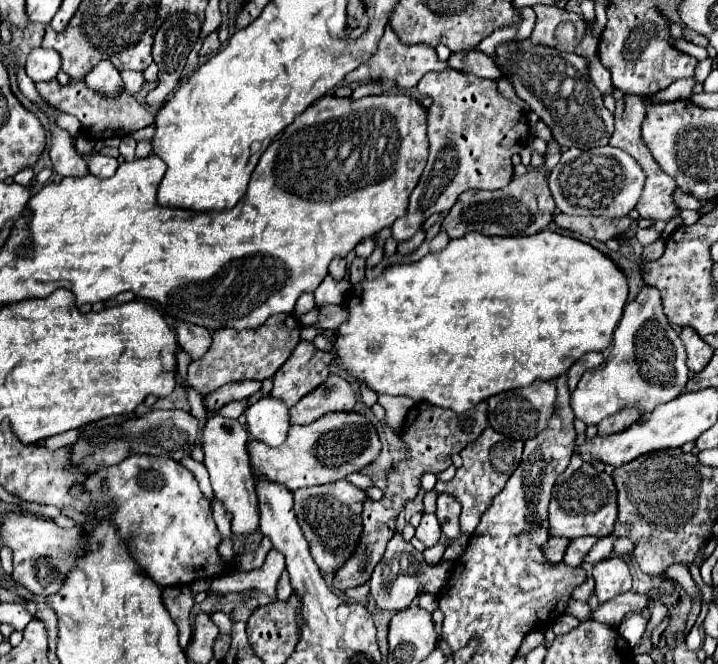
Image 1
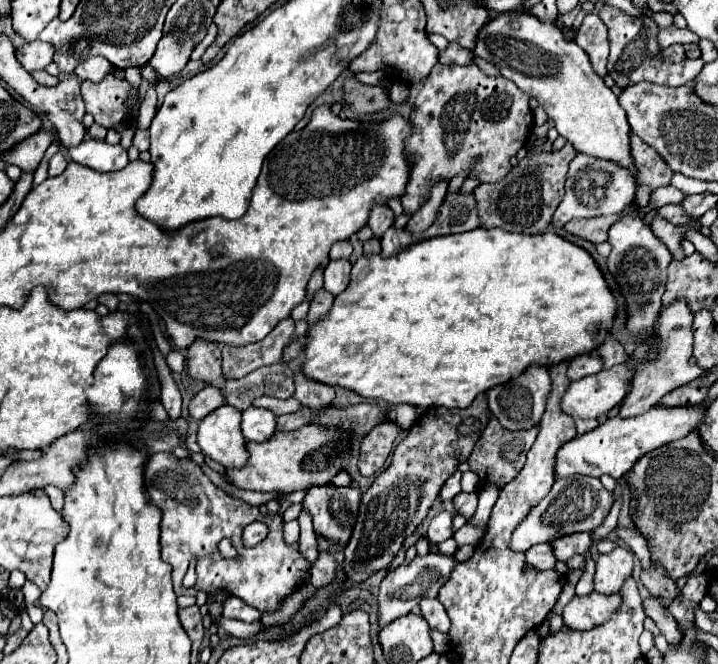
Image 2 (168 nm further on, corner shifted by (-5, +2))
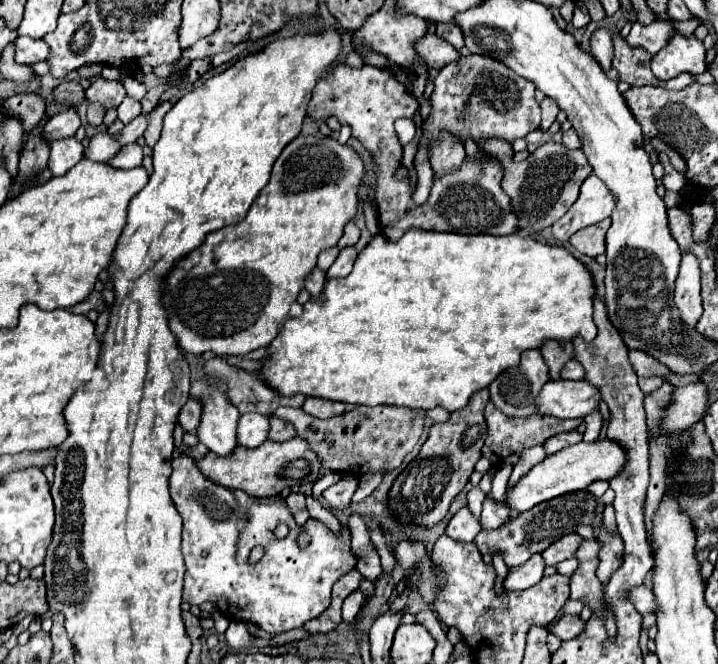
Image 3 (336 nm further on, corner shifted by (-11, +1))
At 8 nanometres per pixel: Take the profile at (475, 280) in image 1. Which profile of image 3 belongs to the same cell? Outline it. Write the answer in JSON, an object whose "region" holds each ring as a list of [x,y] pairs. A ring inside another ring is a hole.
{"region":[[[408,230],[398,242],[388,242],[382,234],[378,234],[356,258],[354,270],[336,282],[328,280],[324,294],[316,300],[308,300],[304,304],[304,312],[298,318],[288,318],[282,326],[282,332],[272,342],[270,354],[272,358],[262,366],[264,380],[276,388],[284,396],[304,394],[304,396],[318,396],[326,400],[340,400],[350,404],[366,404],[366,406],[406,406],[406,408],[436,408],[442,406],[448,412],[462,410],[470,396],[482,388],[488,388],[492,380],[496,380],[504,370],[514,368],[520,364],[520,356],[526,350],[540,348],[546,340],[556,340],[558,344],[572,342],[574,338],[582,338],[584,342],[592,342],[596,338],[596,324],[592,320],[592,304],[596,298],[596,284],[592,272],[576,260],[568,248],[556,244],[544,244],[534,240],[532,236],[460,236],[448,232],[426,232],[426,230]]]}

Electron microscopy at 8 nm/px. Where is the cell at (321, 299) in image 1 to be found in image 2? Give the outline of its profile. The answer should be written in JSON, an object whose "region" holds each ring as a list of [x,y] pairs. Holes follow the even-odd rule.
{"region":[[[336,259],[330,261],[324,269],[324,289],[332,295],[342,293],[350,283],[350,261],[348,259]]]}

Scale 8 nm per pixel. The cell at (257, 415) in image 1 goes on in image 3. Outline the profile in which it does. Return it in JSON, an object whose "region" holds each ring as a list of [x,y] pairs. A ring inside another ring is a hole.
{"region":[[[258,412],[242,414],[238,422],[238,444],[246,448],[256,448],[266,442],[270,430],[270,418]]]}

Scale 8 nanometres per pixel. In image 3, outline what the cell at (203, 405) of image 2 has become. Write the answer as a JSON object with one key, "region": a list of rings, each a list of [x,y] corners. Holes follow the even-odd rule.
{"region":[[[190,398],[184,408],[180,410],[180,416],[178,416],[178,422],[182,424],[182,428],[186,432],[192,432],[198,428],[200,424],[200,418],[202,418],[202,402],[196,400],[196,398]]]}

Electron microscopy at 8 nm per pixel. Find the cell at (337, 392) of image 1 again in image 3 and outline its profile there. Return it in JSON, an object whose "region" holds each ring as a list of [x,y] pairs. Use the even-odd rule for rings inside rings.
{"region":[[[270,418],[270,434],[268,438],[270,440],[276,440],[276,442],[284,442],[284,440],[290,440],[296,436],[296,428],[290,424],[290,422],[284,422],[280,418]]]}

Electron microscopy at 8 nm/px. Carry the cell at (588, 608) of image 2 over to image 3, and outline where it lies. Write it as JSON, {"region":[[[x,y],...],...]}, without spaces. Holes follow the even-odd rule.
{"region":[[[566,614],[560,618],[558,624],[554,624],[552,632],[560,640],[570,640],[570,638],[576,638],[580,634],[580,630],[584,630],[584,628],[586,628],[586,622],[578,614]]]}

